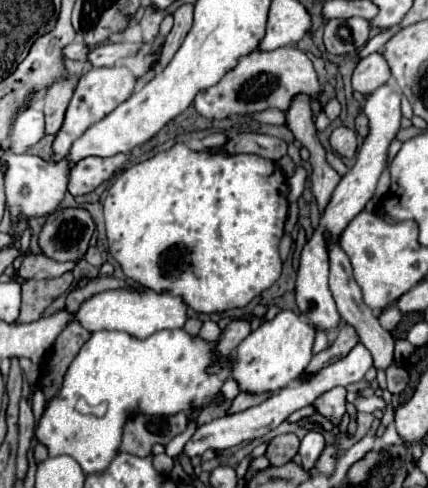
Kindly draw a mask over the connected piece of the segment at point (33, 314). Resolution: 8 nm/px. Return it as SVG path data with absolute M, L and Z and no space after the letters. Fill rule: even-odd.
M65 272L51 280L25 280L21 282L21 312L17 322L39 320L43 310L73 284L73 274Z

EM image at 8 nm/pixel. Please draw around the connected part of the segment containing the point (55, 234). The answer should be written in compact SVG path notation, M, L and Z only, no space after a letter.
M65 208L53 212L39 236L41 252L57 262L79 262L95 232L95 222L83 208Z

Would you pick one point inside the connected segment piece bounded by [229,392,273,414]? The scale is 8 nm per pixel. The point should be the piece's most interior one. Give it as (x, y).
(245, 400)

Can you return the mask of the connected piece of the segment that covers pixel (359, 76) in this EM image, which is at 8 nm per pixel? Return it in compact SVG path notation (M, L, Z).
M369 54L367 58L359 60L359 64L353 70L351 84L353 90L361 94L371 94L379 86L383 86L391 78L389 66L381 54Z

